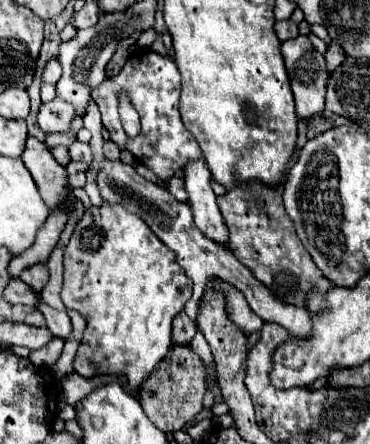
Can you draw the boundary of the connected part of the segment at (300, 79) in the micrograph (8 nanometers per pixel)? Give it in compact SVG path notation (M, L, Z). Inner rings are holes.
M298 35L296 39L284 41L282 43L282 55L284 55L284 63L290 75L290 85L294 91L294 101L296 101L296 111L300 119L310 119L316 115L324 113L324 95L326 95L326 83L328 83L328 69L326 69L326 59L324 55L320 55L314 45L310 43L310 39L306 35ZM304 57L308 57L304 61Z

